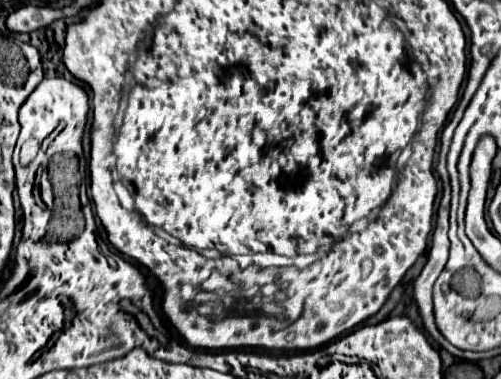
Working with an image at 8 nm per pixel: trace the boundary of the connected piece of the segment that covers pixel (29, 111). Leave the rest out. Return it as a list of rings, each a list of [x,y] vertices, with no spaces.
[[[62,77],[44,79],[30,93],[30,97],[24,101],[24,105],[18,111],[18,123],[22,127],[20,137],[34,137],[38,141],[44,141],[44,137],[48,137],[58,127],[60,121],[67,121],[67,126],[60,133],[61,145],[69,145],[74,150],[83,150],[82,136],[86,117],[88,117],[88,95],[80,85],[66,81]]]

